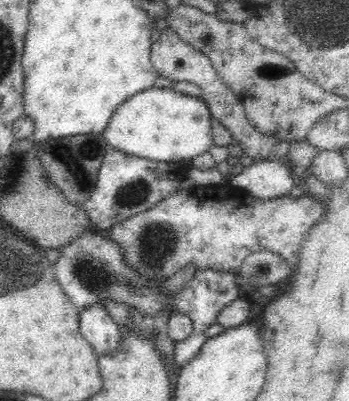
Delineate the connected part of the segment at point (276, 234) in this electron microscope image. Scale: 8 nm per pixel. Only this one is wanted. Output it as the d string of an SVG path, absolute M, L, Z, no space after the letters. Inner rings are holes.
M213 184L212 186L200 185L200 186L193 186L192 188L189 188L189 189L179 188L178 190L175 190L171 194L167 194L164 198L161 198L151 209L139 212L138 214L132 215L130 218L122 219L122 220L119 220L118 222L115 222L111 227L108 227L105 231L101 231L101 235L106 237L106 239L108 239L109 241L112 241L115 245L118 245L119 252L121 252L121 254L123 254L123 262L125 262L125 264L127 264L127 266L129 266L129 268L131 268L131 270L133 270L133 272L135 272L135 274L137 274L137 276L139 276L139 278L143 278L143 280L145 280L145 282L157 282L157 284L161 284L161 286L160 286L160 288L161 288L163 284L165 284L169 279L171 279L171 277L174 277L175 275L177 275L177 273L179 273L179 271L185 270L186 268L189 268L190 266L191 266L191 268L193 268L193 270L195 270L196 273L197 272L205 272L208 270L209 271L213 270L213 272L221 272L221 273L224 273L224 272L236 273L240 269L242 262L250 254L256 253L257 251L267 251L267 252L271 252L273 254L279 255L283 260L287 261L287 264L289 264L289 266L291 267L292 272L297 272L298 271L298 264L300 263L300 258L302 255L303 243L305 243L305 241L307 241L307 235L309 235L309 233L311 233L311 229L313 229L313 227L315 227L315 225L317 225L317 223L319 223L319 221L321 221L321 219L323 219L323 217L325 217L325 205L324 205L324 203L321 201L321 199L315 197L314 195L311 195L309 192L305 196L301 196L301 197L297 197L297 198L287 194L287 195L279 196L278 198L273 198L273 199L261 199L261 198L252 197L251 194L244 193L243 190L235 189L231 185L228 185L228 184L226 184L226 185Z

